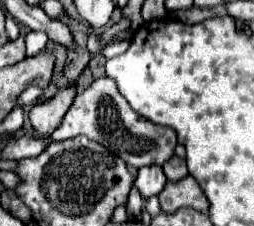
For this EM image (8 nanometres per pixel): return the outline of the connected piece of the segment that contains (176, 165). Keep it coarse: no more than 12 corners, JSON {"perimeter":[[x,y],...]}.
{"perimeter":[[172,156],[164,166],[168,180],[188,176],[186,160]]}

